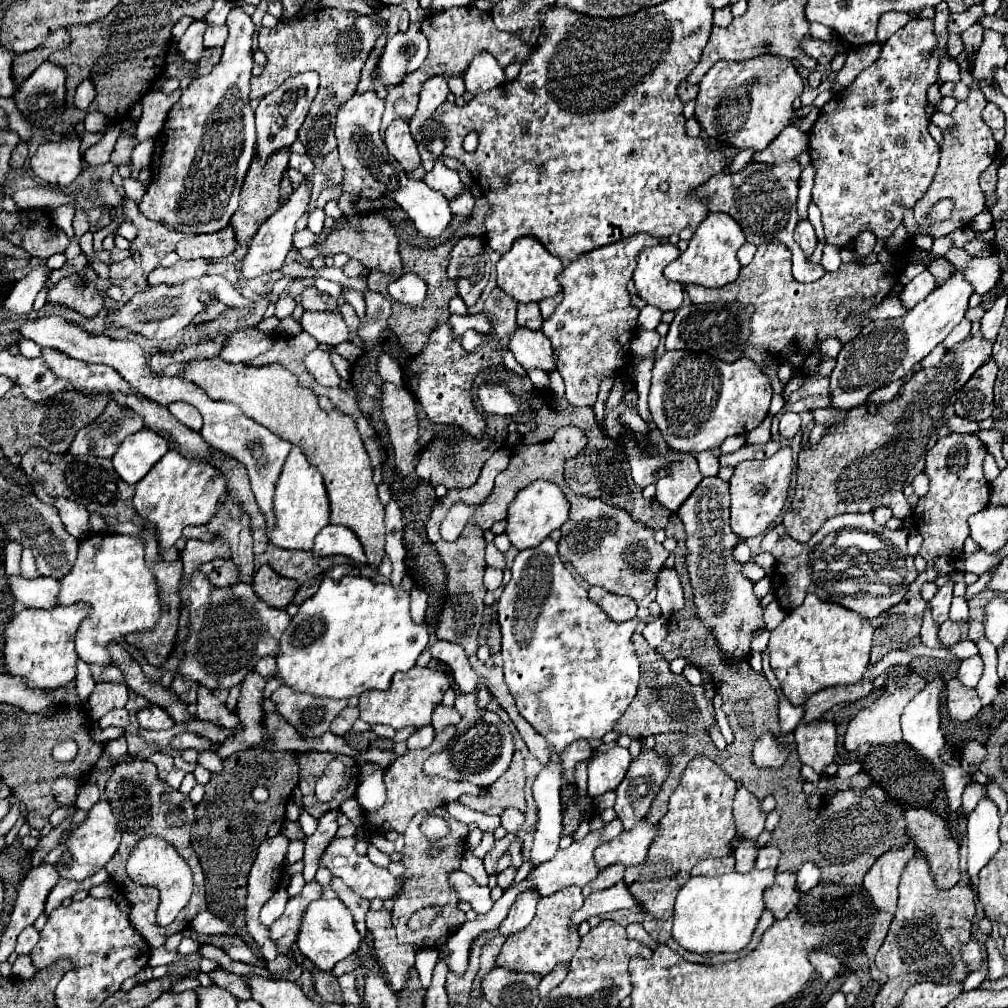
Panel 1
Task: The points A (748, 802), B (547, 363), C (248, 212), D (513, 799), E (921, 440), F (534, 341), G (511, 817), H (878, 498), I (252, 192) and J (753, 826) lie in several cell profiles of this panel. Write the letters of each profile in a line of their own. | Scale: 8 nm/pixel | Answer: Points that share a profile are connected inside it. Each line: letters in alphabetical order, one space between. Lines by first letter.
A J
B F
C I
D
E H
G

